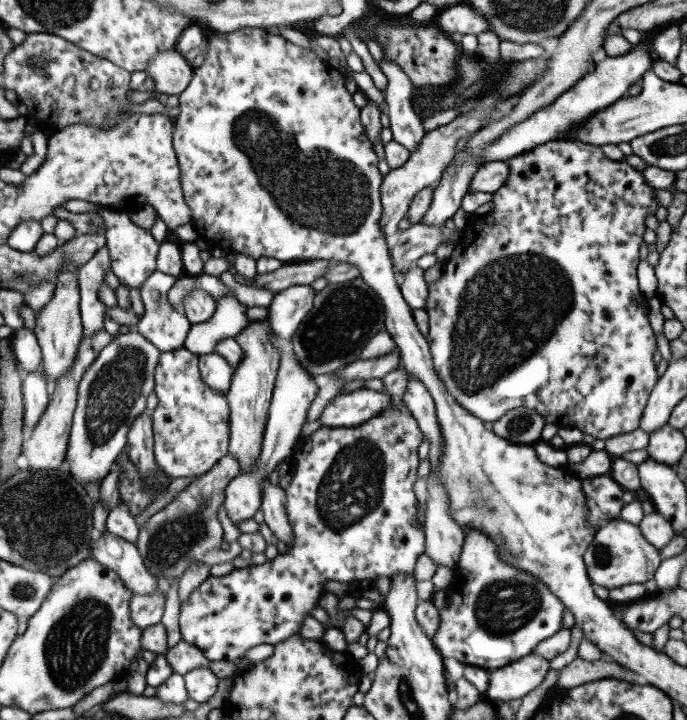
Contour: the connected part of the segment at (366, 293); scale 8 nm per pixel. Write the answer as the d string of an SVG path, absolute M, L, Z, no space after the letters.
M357 276L347 282L328 284L313 295L311 308L291 336L295 359L311 376L321 379L350 362L360 359L367 339L384 330L383 304L369 284Z

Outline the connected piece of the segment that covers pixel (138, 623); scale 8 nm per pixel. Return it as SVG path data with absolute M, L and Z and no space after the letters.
M153 589L149 595L133 593L129 598L131 623L141 630L159 623L163 604L165 604L165 597L158 589Z

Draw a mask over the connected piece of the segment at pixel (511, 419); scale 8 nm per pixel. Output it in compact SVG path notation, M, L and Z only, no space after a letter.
M525 407L513 408L488 424L491 432L513 445L529 445L540 440L545 421L537 411Z

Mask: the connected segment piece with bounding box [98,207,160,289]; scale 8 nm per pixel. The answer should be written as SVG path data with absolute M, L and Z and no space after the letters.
M102 207L98 211L99 216L105 222L106 248L109 253L110 271L117 277L119 284L125 284L130 288L139 288L153 271L160 244L153 240L149 230L137 226L130 221L127 213L117 213Z

